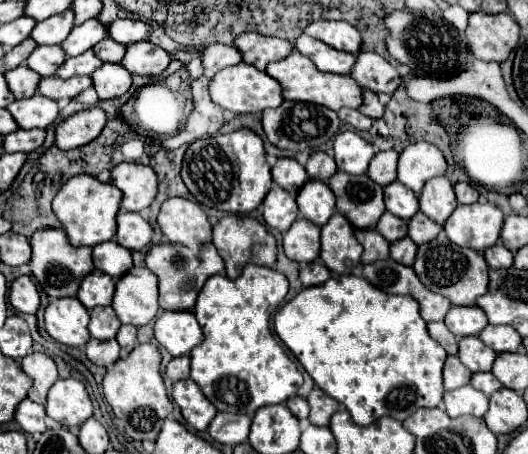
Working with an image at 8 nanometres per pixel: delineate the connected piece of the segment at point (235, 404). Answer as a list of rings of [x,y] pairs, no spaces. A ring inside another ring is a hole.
[[[248,263],[238,279],[212,275],[204,283],[194,311],[204,331],[204,341],[192,349],[190,377],[200,385],[206,399],[218,411],[252,417],[260,407],[286,403],[298,393],[302,373],[270,331],[270,315],[278,309],[286,293],[288,279],[282,273],[254,263]]]

